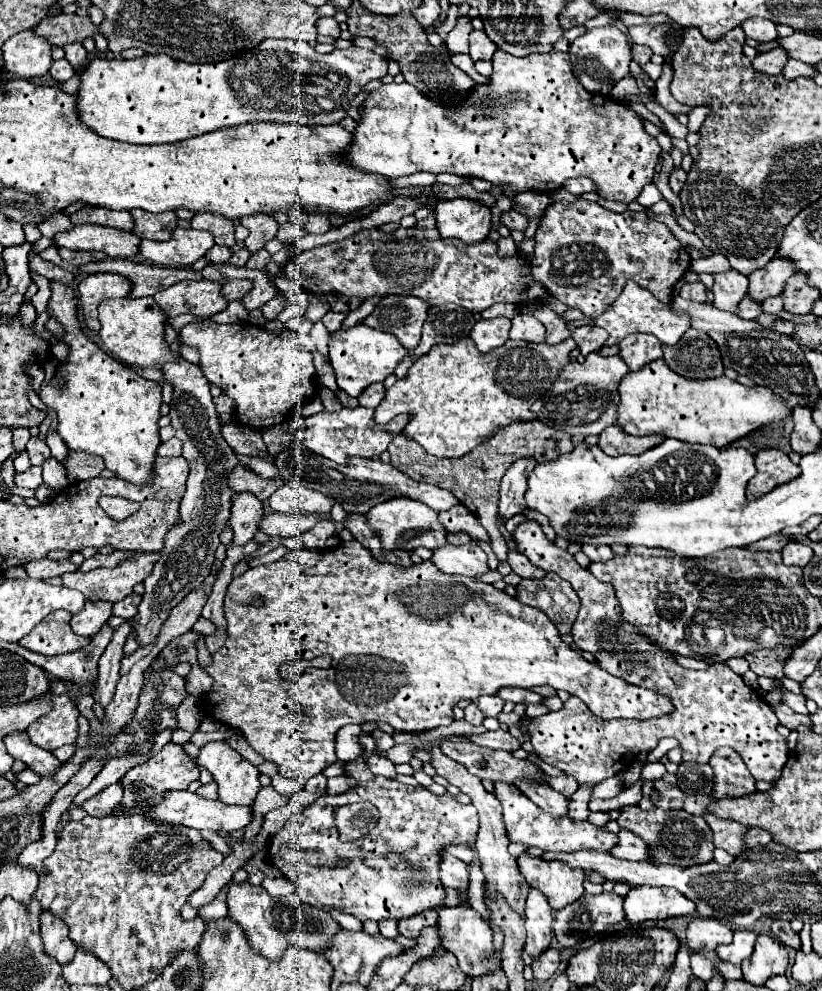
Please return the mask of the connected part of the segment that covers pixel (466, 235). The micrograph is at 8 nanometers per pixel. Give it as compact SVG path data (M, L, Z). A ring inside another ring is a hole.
M451 199L435 205L437 229L443 237L457 237L463 243L483 241L493 225L491 209L473 199Z

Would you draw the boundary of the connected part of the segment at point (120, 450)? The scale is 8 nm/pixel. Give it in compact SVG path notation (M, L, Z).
M51 281L51 299L47 313L63 327L61 341L69 347L65 363L59 365L57 377L45 381L39 389L39 399L55 411L59 425L57 433L71 451L85 451L105 459L107 469L119 477L143 485L151 479L151 467L159 439L159 407L161 385L143 379L125 363L101 351L81 329L77 319L77 293L73 287Z

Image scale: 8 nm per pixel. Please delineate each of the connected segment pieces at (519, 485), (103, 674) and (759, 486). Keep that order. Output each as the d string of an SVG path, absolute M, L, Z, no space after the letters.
M519 459L507 469L507 475L503 477L499 491L497 525L505 525L507 519L511 519L513 515L529 511L523 495L527 491L527 477L531 469L535 469L535 459Z
M125 621L115 629L111 643L107 645L107 649L99 659L99 687L93 693L93 699L101 703L101 707L105 707L111 701L111 695L115 695L115 683L119 679L119 667L123 659L123 645L129 635L131 635L131 623Z
M777 449L759 451L755 455L755 467L757 467L757 473L749 481L747 499L757 499L757 497L773 491L775 487L789 483L791 479L799 477L799 473L801 473L799 465L795 465L785 453L781 453Z

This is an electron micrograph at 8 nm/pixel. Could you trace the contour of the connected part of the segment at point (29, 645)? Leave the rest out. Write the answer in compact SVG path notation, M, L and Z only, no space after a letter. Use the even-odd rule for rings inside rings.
M55 611L47 615L31 635L21 639L21 647L41 653L41 655L61 655L61 653L71 653L77 649L83 649L85 645L91 643L91 637L81 637L73 633L69 625L71 613L69 611Z

